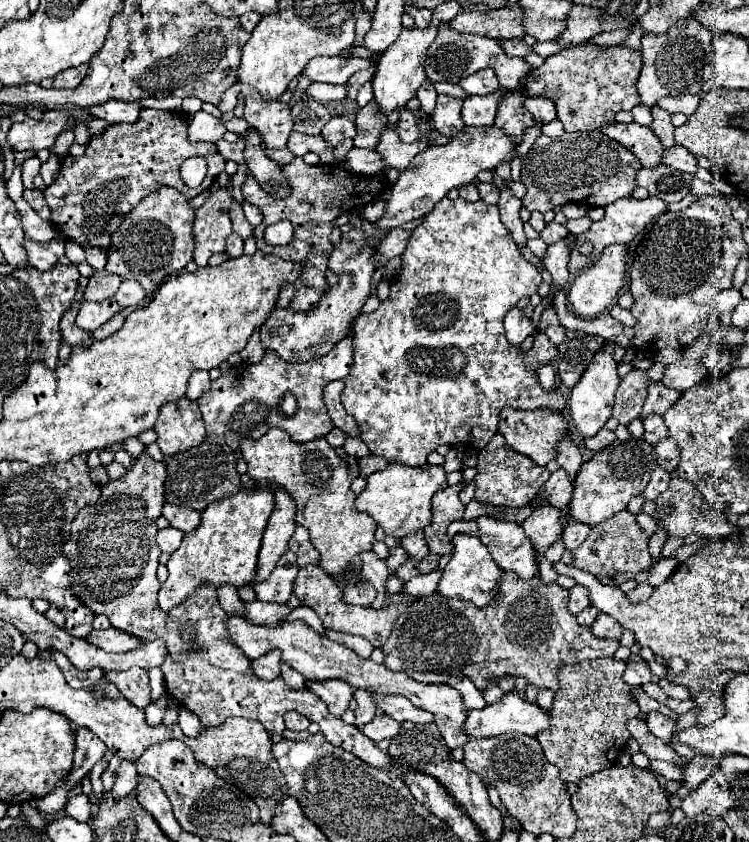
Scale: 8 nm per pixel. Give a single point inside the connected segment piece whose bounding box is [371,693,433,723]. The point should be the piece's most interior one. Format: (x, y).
(399, 708)

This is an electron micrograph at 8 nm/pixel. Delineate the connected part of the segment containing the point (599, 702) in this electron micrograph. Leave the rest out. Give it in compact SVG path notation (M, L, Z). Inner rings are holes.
M605 657L605 659L589 659L577 665L563 665L557 671L559 677L559 689L555 693L555 701L551 707L551 727L541 731L537 735L543 753L549 763L553 763L559 769L561 779L567 783L577 783L579 779L593 775L597 771L603 771L617 763L627 739L631 737L627 731L627 719L639 715L639 705L629 697L631 689L623 681L623 671L627 663L621 659Z

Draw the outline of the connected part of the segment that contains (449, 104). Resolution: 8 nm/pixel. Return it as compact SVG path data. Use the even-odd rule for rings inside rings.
M449 95L437 97L437 107L435 107L431 119L433 119L435 129L441 135L453 137L463 129L461 105L463 105L463 99L455 99L455 97L449 97Z

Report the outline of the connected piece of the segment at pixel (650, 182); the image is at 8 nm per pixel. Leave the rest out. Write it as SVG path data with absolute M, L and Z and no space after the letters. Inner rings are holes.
M667 165L643 167L635 179L639 187L645 187L649 191L649 195L655 195L667 203L681 201L691 191L693 181L691 175Z

